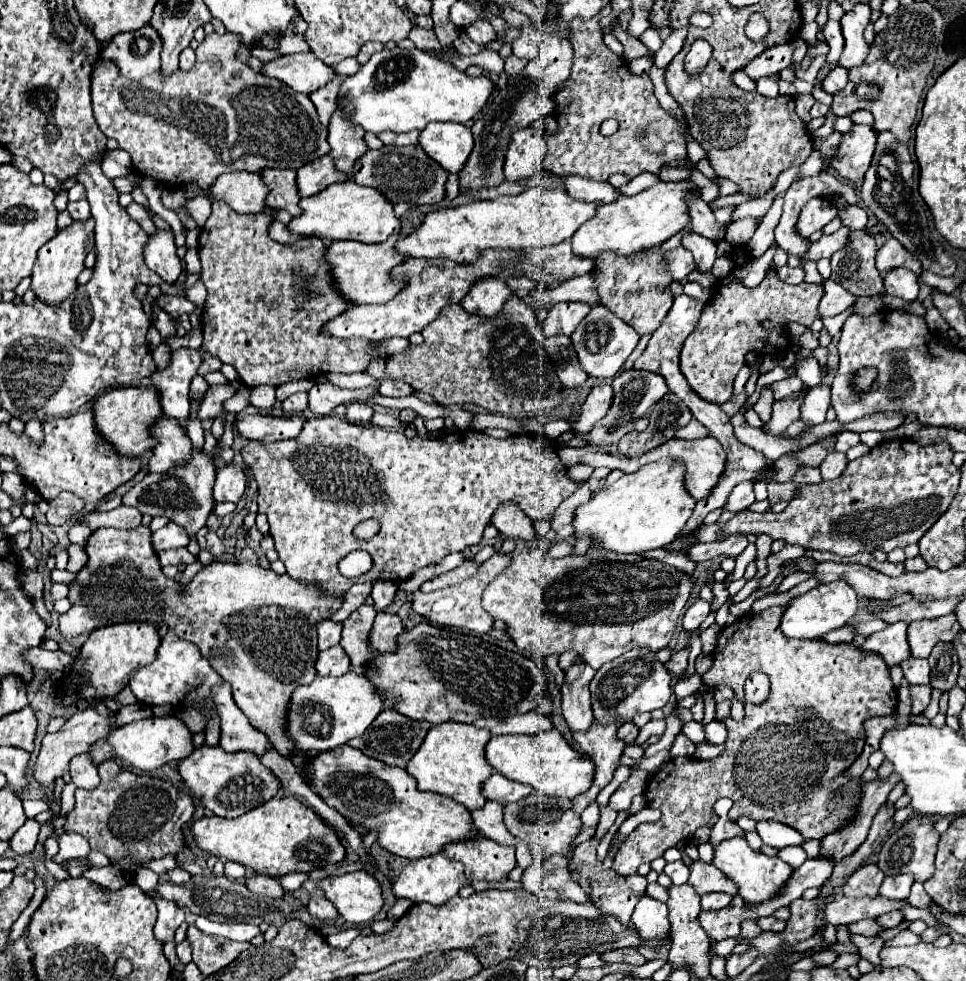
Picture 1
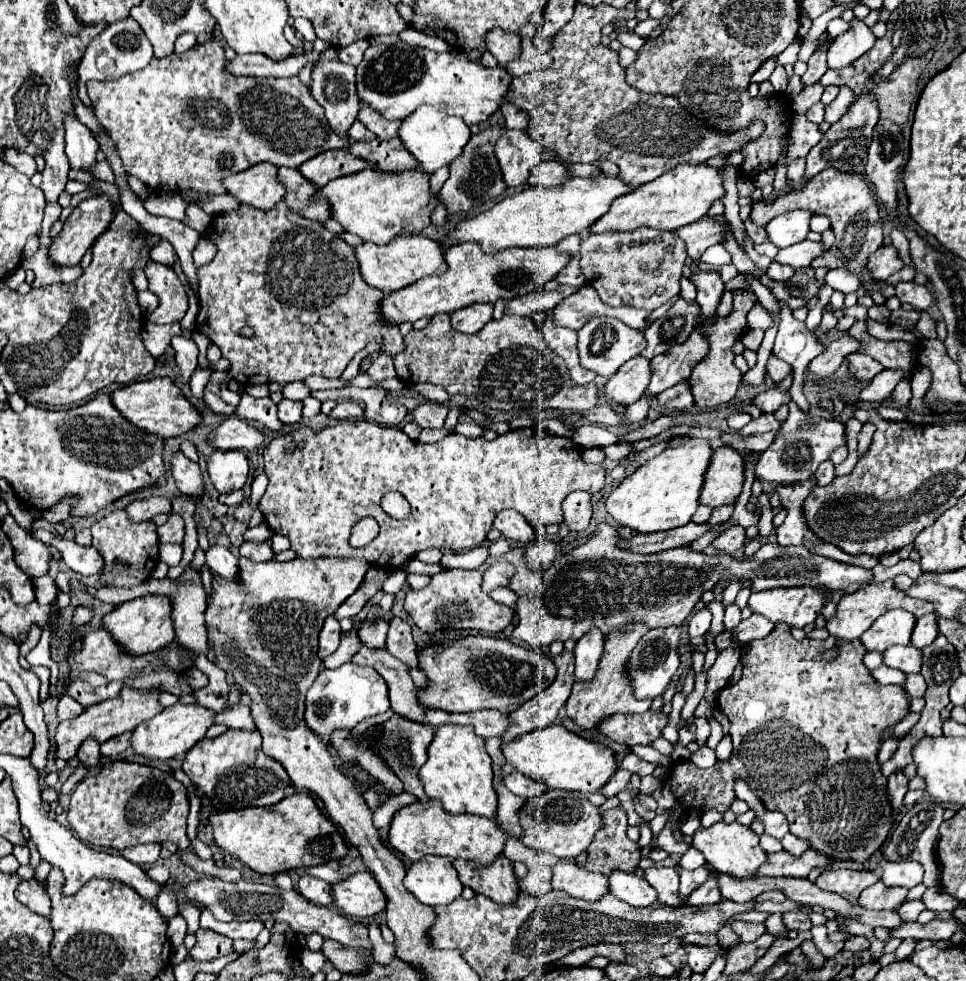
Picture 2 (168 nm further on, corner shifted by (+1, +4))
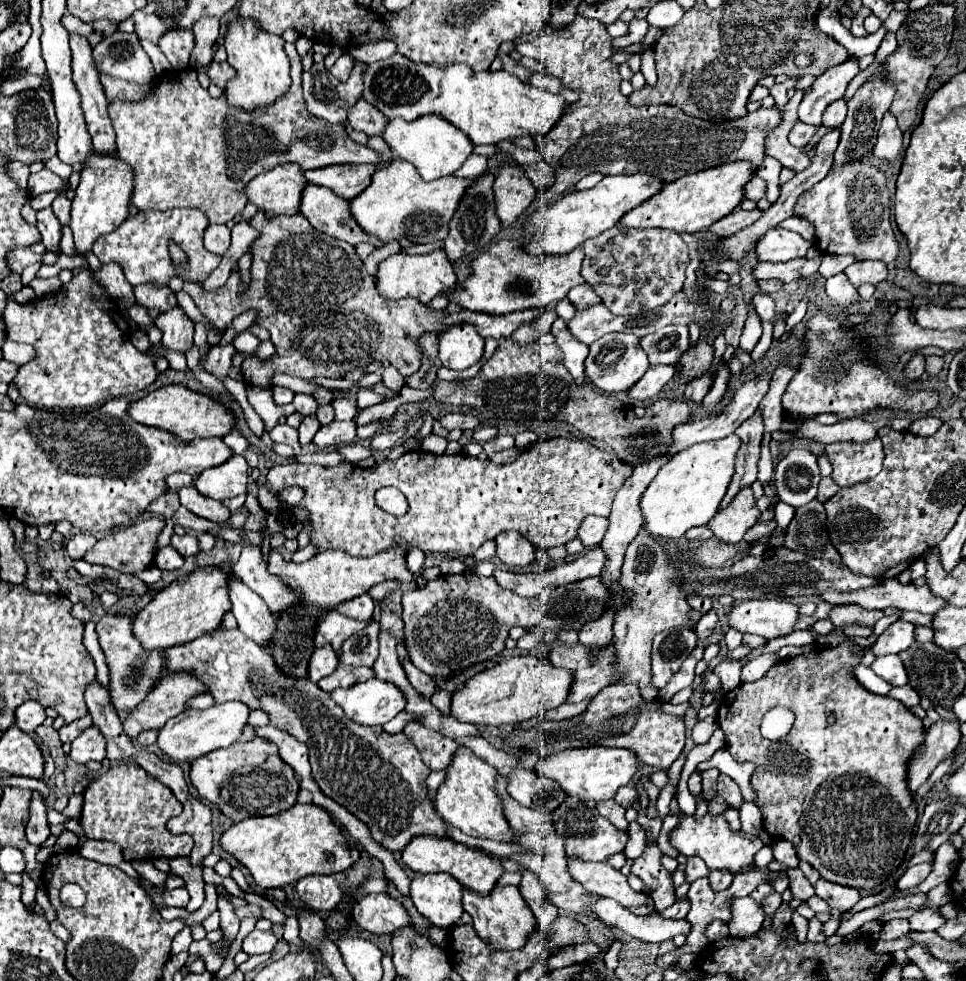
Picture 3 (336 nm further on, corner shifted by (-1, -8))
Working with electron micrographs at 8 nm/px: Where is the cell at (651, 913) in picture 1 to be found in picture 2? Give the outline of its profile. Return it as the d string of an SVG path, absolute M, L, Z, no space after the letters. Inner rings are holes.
M615 870L609 876L609 890L619 900L631 906L651 906L657 902L657 892L653 890L653 886L635 874L625 874Z

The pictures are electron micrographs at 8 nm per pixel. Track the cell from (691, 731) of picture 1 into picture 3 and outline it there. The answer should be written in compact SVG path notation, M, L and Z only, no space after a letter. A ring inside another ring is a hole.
M713 714L713 716L707 716L705 720L699 720L699 722L695 724L695 728L693 728L693 732L691 732L691 738L693 738L695 744L707 744L709 738L711 738L711 734L713 734L717 728L719 728L717 716L715 716L715 714Z

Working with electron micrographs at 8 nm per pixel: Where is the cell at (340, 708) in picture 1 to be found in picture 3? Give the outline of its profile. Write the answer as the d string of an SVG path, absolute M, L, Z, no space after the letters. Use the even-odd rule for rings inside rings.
M377 678L351 688L337 688L331 692L331 698L345 710L347 718L363 726L383 726L407 704L403 692L395 684Z

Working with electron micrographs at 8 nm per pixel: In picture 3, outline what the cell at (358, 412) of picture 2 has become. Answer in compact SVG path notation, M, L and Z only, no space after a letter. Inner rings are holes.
M349 420L349 422L329 422L325 426L321 426L317 430L317 434L313 436L313 444L317 448L337 448L337 446L345 446L345 444L351 444L355 440L355 422Z

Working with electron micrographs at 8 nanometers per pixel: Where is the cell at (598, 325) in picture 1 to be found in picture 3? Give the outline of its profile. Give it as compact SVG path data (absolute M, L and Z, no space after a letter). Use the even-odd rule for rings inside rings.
M613 332L605 334L597 342L589 346L589 356L585 360L585 376L603 392L627 392L639 378L647 372L649 362L647 354L639 346L639 338L633 334L623 334L623 332Z

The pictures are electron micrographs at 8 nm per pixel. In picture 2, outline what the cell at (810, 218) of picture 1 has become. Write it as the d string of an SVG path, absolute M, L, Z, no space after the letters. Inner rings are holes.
M793 210L789 214L781 214L777 218L773 218L765 230L769 234L769 240L779 246L779 248L787 248L791 244L797 244L801 240L807 238L809 232L809 222L811 222L811 212L807 210Z

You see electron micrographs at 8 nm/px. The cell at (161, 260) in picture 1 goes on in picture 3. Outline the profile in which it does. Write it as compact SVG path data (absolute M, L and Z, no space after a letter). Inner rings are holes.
M171 308L155 320L157 328L163 330L163 338L151 348L155 356L165 356L165 350L187 352L193 346L193 322L187 318L183 308Z

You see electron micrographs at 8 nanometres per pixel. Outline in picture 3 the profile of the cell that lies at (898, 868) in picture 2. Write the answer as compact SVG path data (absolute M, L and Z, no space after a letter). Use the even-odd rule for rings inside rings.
M925 862L925 864L917 864L917 866L907 868L907 872L903 874L903 878L897 882L897 888L899 888L899 890L909 890L909 888L921 884L921 882L929 876L931 866L933 866L931 862Z

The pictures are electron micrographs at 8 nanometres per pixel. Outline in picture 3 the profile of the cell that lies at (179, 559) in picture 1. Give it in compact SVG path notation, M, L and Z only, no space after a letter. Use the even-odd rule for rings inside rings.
M165 546L155 556L155 564L161 570L179 570L183 566L183 558L181 558L179 552L173 550L173 546Z

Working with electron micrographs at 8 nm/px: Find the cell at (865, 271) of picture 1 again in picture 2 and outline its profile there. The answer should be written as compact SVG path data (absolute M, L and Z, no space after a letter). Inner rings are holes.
M827 168L823 172L819 172L817 176L813 176L805 190L799 192L789 192L779 196L777 200L773 200L771 204L765 204L763 200L753 200L751 202L751 222L757 226L765 226L771 218L791 212L791 210L811 210L813 214L825 214L831 220L831 230L835 232L835 244L821 256L817 258L811 266L813 268L847 268L851 274L861 278L863 290L869 292L879 292L885 298L891 298L895 294L895 288L891 284L885 284L881 280L875 280L873 274L869 274L869 268L865 266L865 262L869 260L869 256L883 244L883 228L881 228L881 218L879 218L879 202L873 196L873 192L869 190L863 174L855 174L855 172L839 172L835 168Z

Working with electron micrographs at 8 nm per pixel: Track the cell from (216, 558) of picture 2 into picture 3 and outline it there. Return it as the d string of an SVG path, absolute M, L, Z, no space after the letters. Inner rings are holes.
M239 578L229 580L229 598L233 602L231 612L237 620L239 630L267 650L275 634L275 618L267 610L263 598L253 594L253 590L247 590L247 586L239 582Z

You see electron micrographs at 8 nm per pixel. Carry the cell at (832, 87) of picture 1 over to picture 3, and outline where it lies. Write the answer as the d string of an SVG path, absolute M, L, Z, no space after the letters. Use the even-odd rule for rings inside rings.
M835 100L831 106L827 106L825 114L823 114L823 126L827 128L839 128L845 120L847 114L847 106L845 100Z

